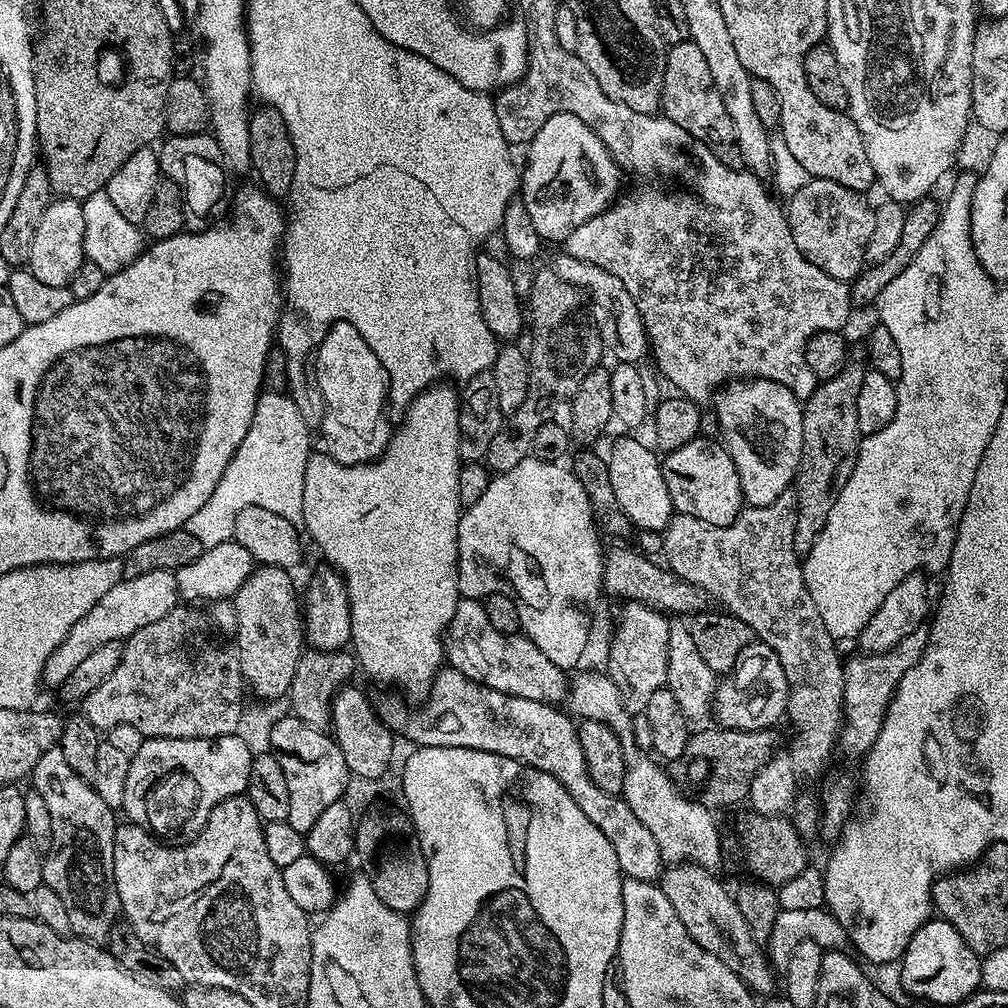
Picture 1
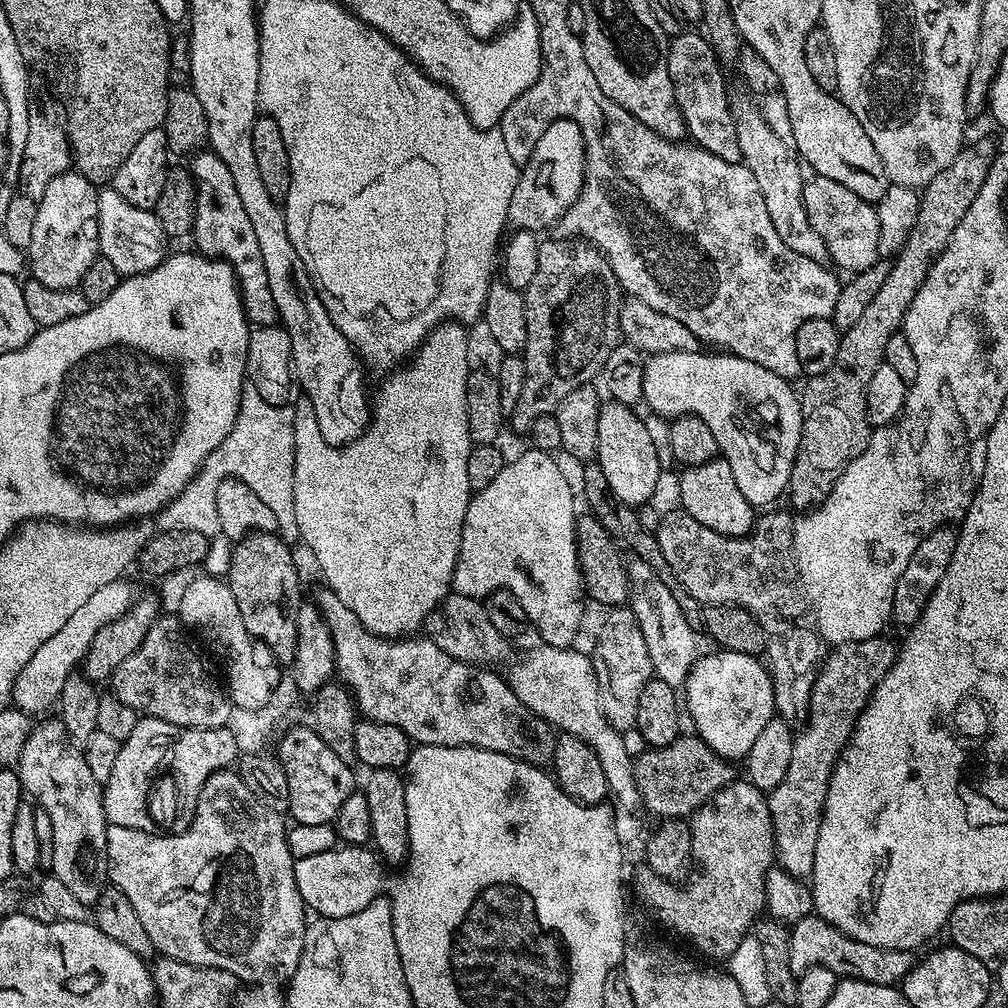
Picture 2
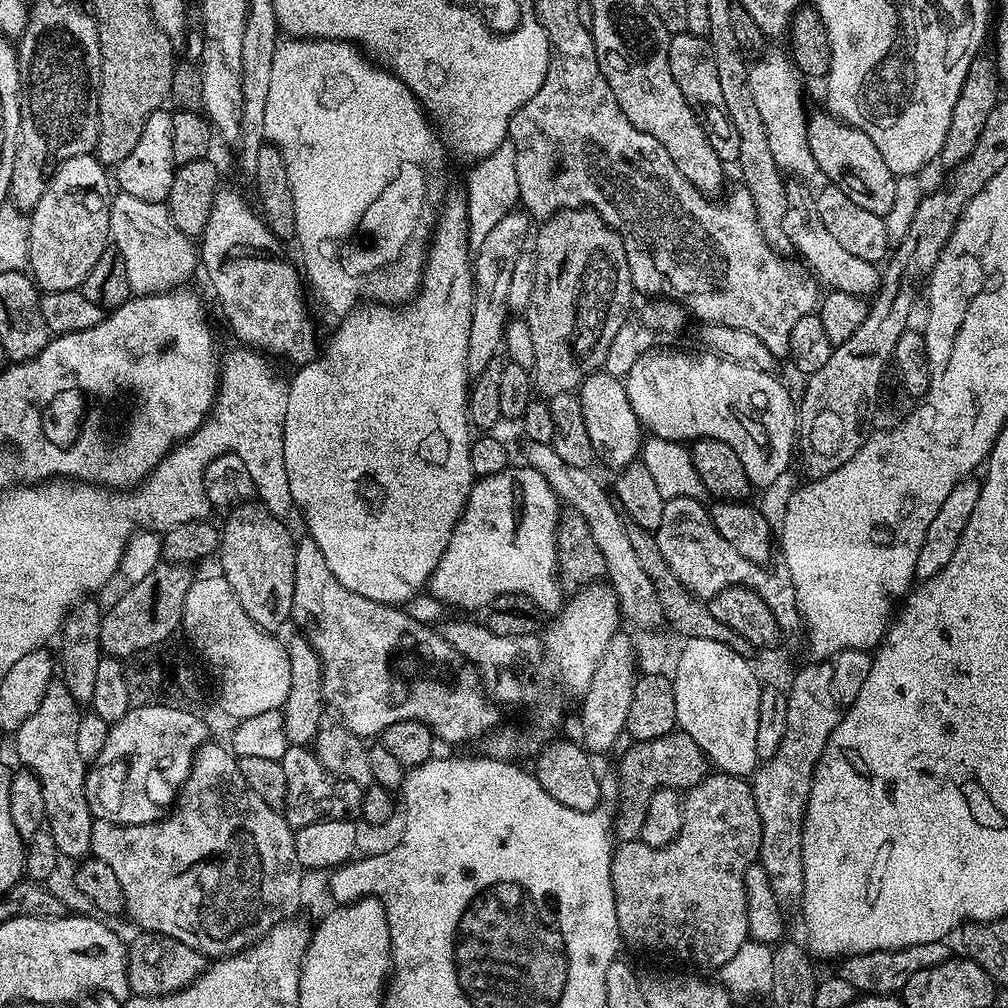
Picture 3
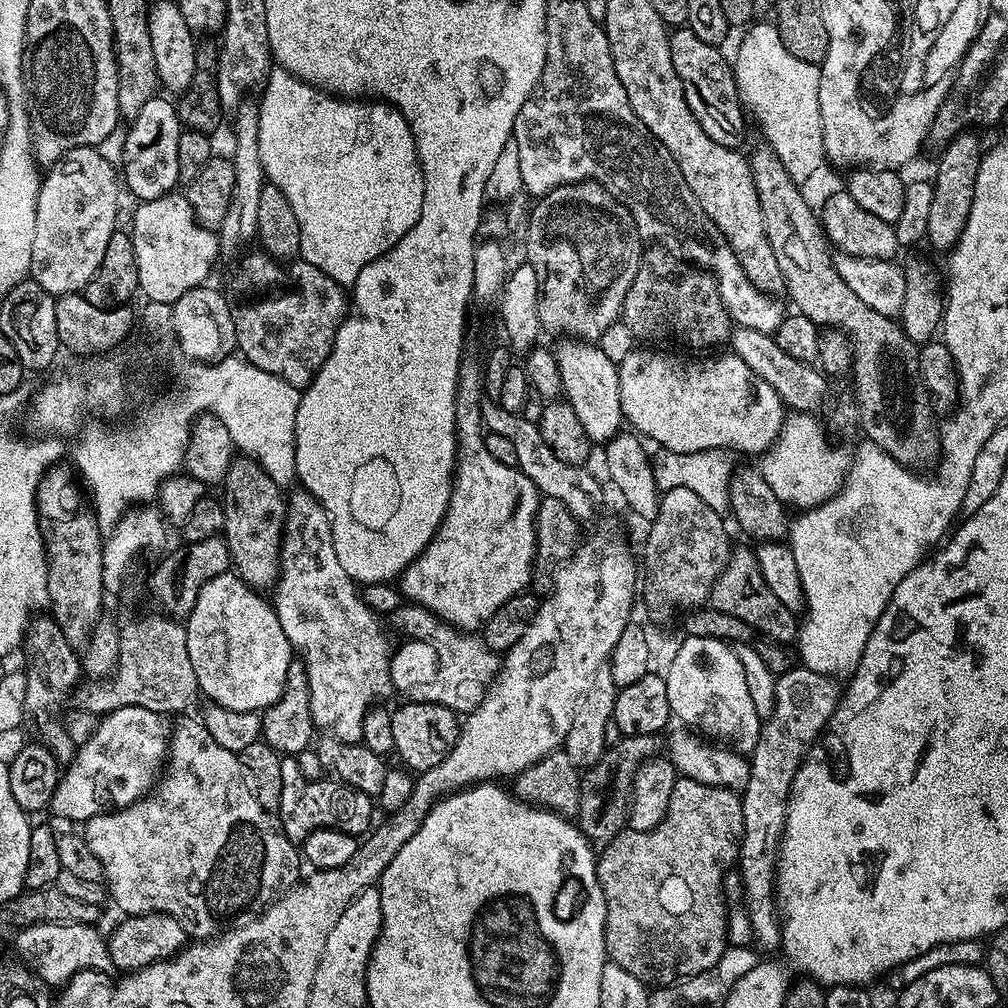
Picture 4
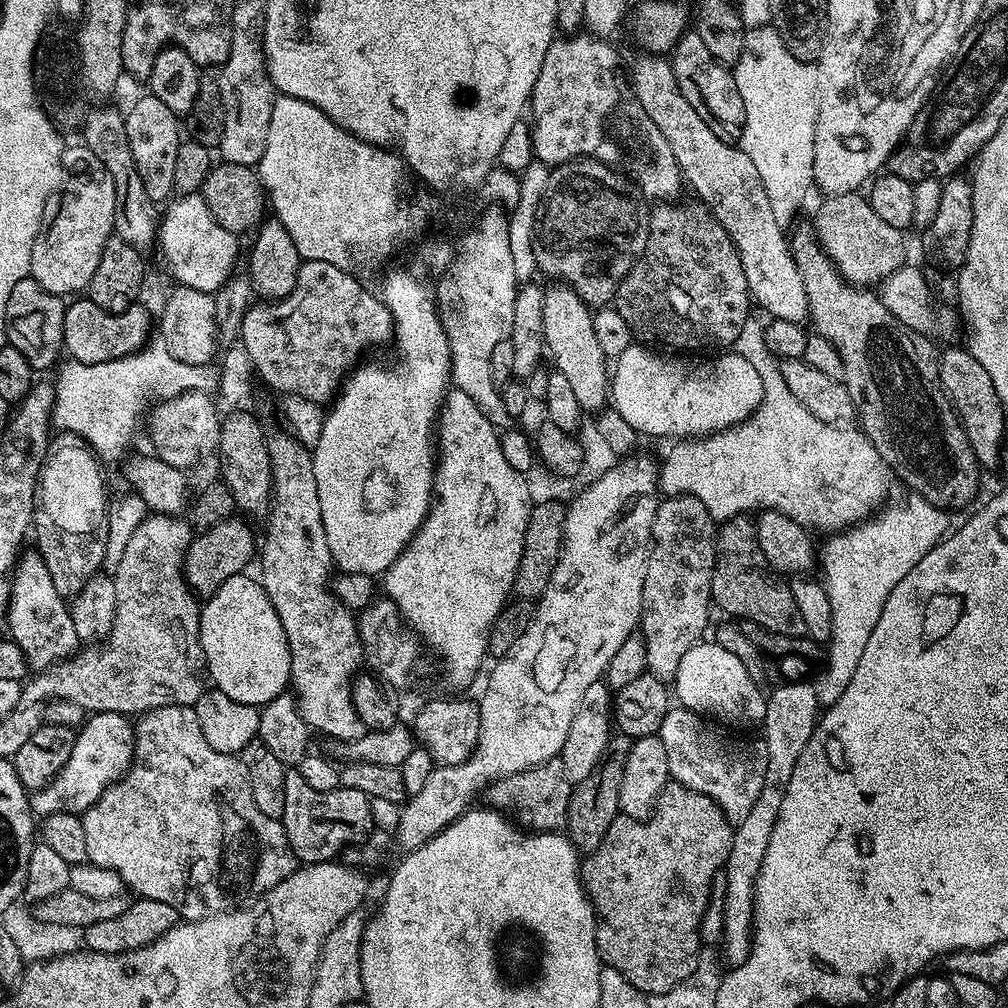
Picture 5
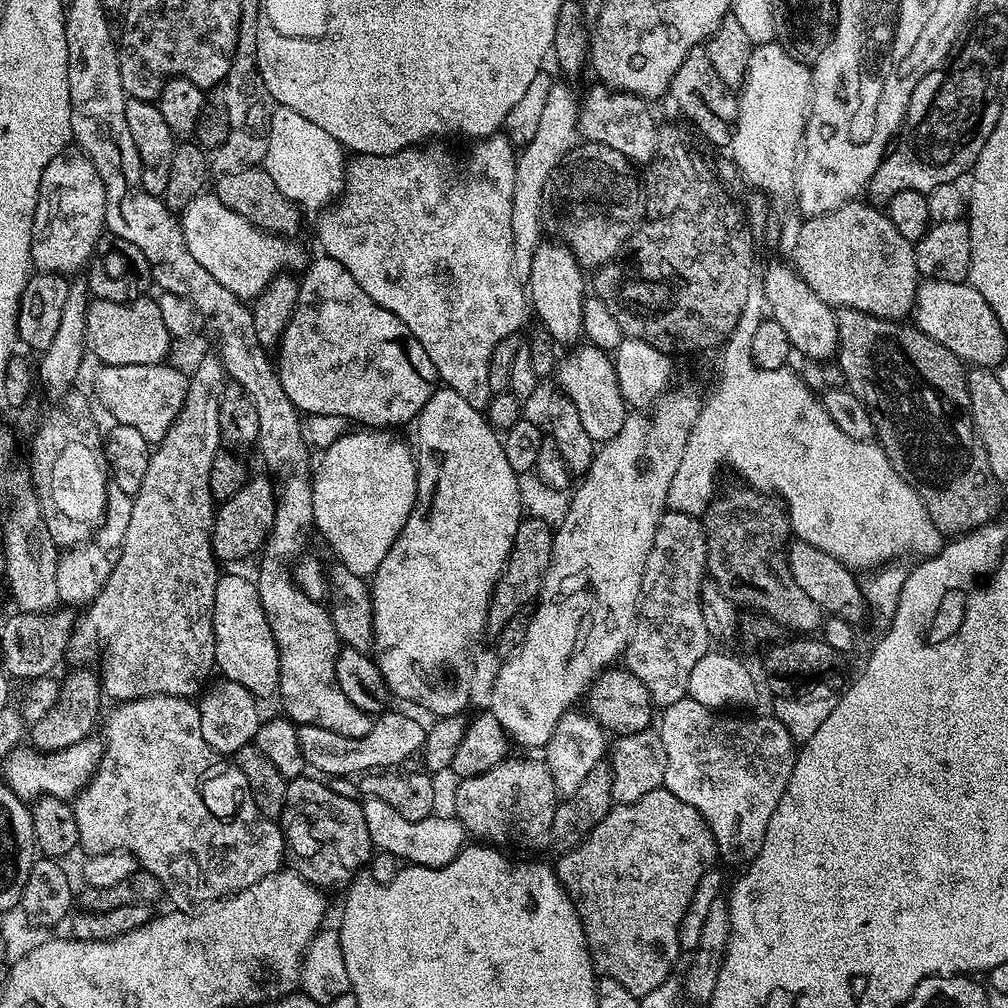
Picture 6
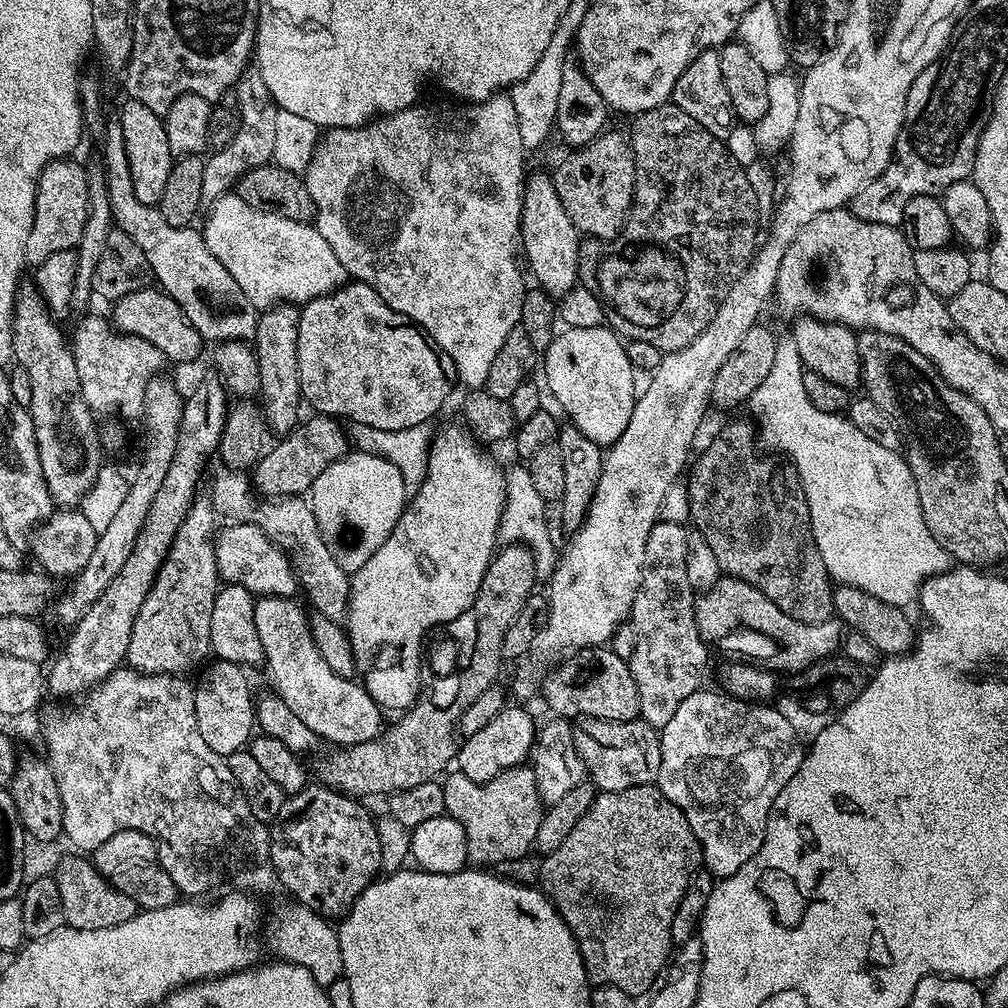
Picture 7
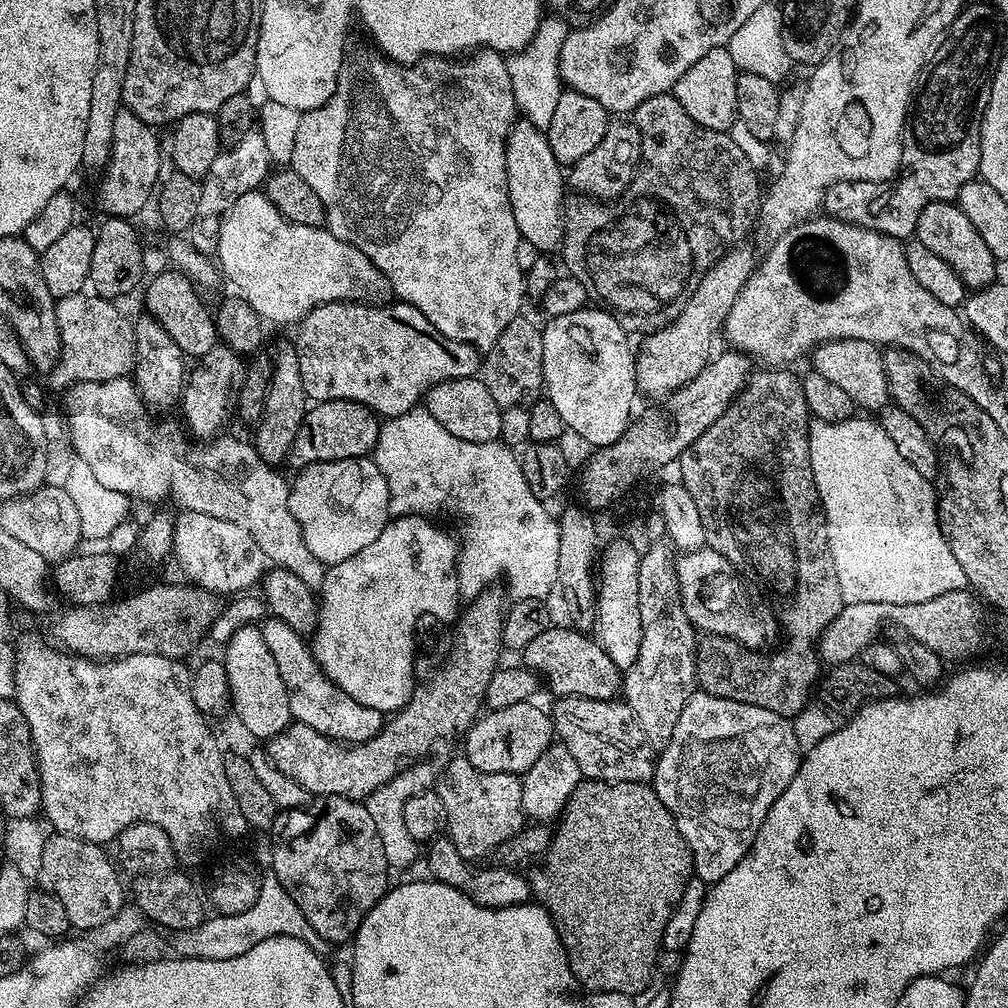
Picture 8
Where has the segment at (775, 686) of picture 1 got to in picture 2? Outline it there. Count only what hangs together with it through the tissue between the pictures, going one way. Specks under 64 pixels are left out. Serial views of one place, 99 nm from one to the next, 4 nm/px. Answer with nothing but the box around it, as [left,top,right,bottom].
[682,651,776,762]

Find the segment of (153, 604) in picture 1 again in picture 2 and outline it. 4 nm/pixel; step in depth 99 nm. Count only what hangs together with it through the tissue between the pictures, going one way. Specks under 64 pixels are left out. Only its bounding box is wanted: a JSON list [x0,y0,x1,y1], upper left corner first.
[12,578,134,714]

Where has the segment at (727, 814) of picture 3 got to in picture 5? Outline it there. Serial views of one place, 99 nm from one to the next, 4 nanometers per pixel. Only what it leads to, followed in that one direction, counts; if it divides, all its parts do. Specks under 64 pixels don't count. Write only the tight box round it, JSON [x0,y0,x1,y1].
[580,782,734,997]

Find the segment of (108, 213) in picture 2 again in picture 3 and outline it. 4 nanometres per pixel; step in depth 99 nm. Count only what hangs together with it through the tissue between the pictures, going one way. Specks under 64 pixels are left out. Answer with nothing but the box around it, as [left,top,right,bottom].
[110,191,198,296]

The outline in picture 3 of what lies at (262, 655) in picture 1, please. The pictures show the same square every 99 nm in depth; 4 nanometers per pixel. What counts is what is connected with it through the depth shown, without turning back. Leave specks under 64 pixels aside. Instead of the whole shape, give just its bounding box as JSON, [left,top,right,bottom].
[219,502,297,633]

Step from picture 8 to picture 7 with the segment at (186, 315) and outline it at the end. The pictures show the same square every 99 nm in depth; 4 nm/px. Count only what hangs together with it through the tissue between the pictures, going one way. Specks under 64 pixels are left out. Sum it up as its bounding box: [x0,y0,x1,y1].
[110,286,202,364]

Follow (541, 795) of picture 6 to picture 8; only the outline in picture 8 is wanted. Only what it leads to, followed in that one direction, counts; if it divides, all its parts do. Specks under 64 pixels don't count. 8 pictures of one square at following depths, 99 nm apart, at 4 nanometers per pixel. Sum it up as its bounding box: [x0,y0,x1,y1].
[434,758,525,862]

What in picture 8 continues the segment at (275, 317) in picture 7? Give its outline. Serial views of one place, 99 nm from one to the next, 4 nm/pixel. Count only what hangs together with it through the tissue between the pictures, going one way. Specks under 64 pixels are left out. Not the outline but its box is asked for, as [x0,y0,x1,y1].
[254,339,310,466]

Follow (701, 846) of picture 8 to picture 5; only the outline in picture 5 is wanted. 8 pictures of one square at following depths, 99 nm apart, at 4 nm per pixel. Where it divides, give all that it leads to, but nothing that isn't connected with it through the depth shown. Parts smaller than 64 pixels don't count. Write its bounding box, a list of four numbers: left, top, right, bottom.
[658,706,765,822]

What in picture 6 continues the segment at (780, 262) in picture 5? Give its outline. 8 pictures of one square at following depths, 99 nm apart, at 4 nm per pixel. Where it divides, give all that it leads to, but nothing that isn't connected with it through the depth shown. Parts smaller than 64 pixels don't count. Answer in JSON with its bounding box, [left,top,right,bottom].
[764,263,840,360]

